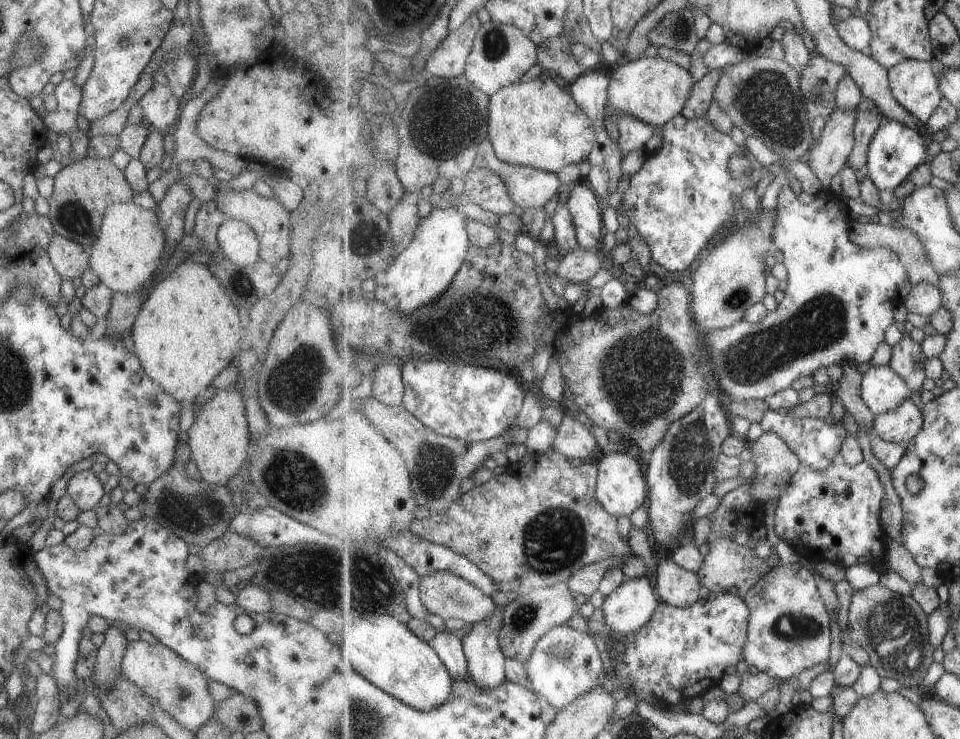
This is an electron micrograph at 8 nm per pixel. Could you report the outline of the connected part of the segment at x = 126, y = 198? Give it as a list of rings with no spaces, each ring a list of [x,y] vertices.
[[[87,156],[79,158],[75,163],[63,167],[53,178],[53,194],[47,199],[49,204],[49,215],[47,216],[54,235],[58,235],[72,242],[77,242],[85,252],[93,247],[97,241],[98,231],[102,222],[102,217],[107,206],[114,203],[129,203],[134,197],[128,183],[125,181],[122,170],[119,170],[109,158],[88,158]]]

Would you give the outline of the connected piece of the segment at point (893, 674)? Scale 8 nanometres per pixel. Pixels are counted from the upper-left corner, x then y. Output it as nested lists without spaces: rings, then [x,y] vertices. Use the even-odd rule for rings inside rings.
[[[881,583],[859,590],[852,598],[846,623],[856,644],[869,654],[870,664],[882,679],[896,680],[909,689],[917,688],[934,663],[935,646],[930,638],[930,616],[915,597],[893,592]]]

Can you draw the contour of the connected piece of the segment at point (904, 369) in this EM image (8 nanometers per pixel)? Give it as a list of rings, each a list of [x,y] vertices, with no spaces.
[[[903,334],[899,342],[892,347],[889,364],[897,374],[901,374],[908,383],[909,390],[921,392],[926,376],[928,356],[923,352],[922,344],[913,340],[911,334]]]

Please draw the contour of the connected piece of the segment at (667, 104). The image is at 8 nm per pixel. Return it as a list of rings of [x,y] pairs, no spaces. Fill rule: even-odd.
[[[641,56],[635,60],[623,61],[623,63],[612,70],[610,74],[610,87],[608,88],[607,117],[605,122],[619,122],[619,118],[623,114],[627,116],[637,116],[643,122],[651,124],[651,126],[665,126],[671,118],[676,117],[683,112],[686,102],[689,102],[691,94],[693,94],[693,76],[689,70],[683,70],[681,66],[677,66],[674,62],[662,59],[661,57],[649,58]]]

